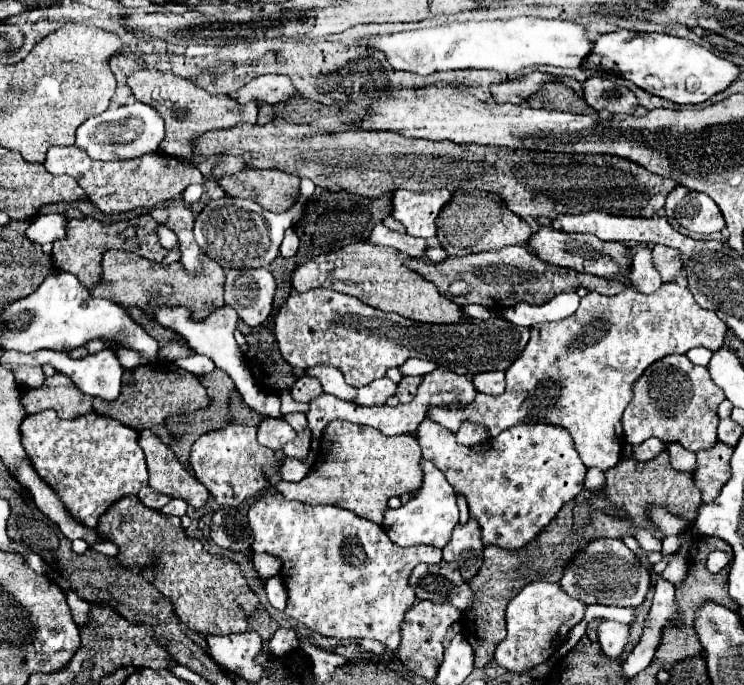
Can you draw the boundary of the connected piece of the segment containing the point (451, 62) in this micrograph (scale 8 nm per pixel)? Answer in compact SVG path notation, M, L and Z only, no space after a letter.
M520 16L510 20L432 24L420 30L374 36L370 38L370 46L382 50L396 70L408 70L420 76L428 76L432 72L466 68L516 74L540 64L578 68L582 60L592 52L594 42L586 36L586 28L576 22Z

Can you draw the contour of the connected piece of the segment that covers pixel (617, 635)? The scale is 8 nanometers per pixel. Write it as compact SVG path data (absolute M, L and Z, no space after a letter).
M602 620L598 626L598 642L606 656L618 658L628 644L628 626L616 620Z

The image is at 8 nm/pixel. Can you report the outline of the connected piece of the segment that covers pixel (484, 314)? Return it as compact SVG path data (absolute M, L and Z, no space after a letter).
M466 304L460 310L462 310L464 316L472 316L472 318L490 318L492 316L490 310L486 310L482 306L474 306L474 304Z

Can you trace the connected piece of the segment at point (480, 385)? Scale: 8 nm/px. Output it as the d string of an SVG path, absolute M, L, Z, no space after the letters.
M482 372L472 376L472 384L476 386L478 392L488 394L488 396L500 396L504 392L504 372Z

